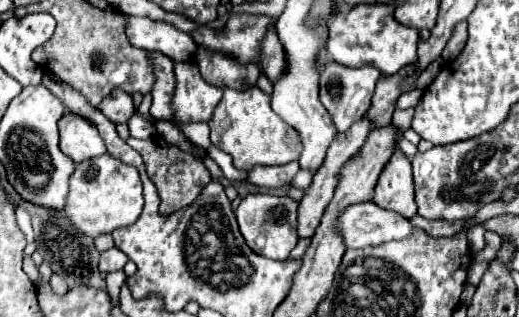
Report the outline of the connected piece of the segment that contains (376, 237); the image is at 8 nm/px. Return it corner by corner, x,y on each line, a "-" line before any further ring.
363,202
345,208
337,230
347,248
367,248
409,238
415,232
415,226
409,218
395,214
393,210
383,210
375,202

